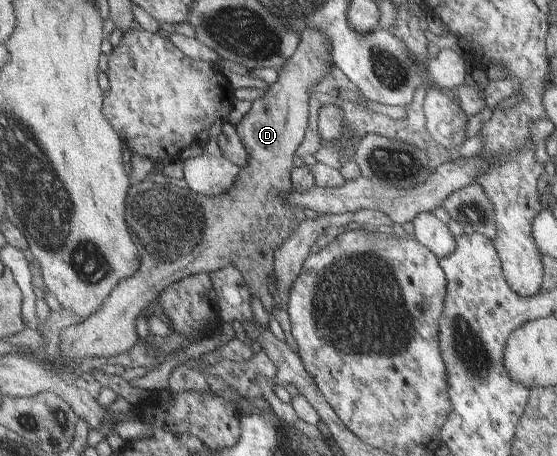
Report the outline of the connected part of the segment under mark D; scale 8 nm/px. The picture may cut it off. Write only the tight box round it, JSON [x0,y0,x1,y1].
[41,29,332,378]

